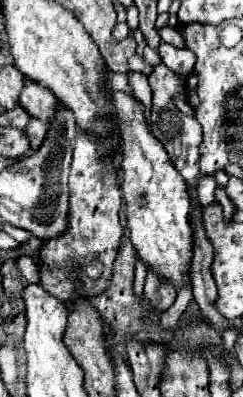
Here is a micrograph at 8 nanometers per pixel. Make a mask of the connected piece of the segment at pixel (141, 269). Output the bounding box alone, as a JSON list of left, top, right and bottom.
[134,259,148,296]

